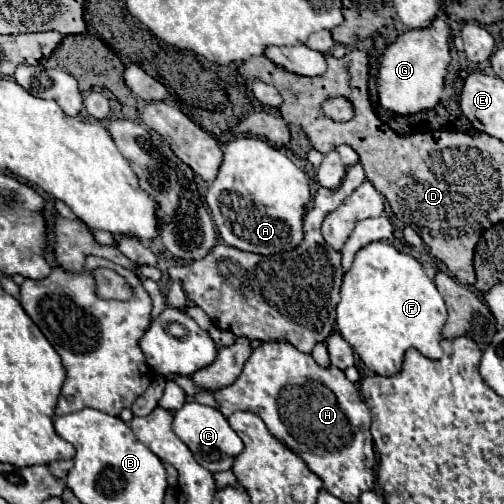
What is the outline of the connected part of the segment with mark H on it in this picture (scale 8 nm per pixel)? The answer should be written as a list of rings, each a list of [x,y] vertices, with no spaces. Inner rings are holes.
[[[262,342],[244,364],[244,370],[236,382],[212,390],[212,396],[218,402],[218,412],[226,418],[236,410],[246,410],[260,416],[270,434],[298,458],[302,458],[306,466],[324,482],[324,490],[342,502],[358,502],[360,492],[374,488],[376,456],[370,434],[370,410],[360,398],[356,384],[352,384],[342,370],[316,364],[310,354],[296,350],[288,342]]]

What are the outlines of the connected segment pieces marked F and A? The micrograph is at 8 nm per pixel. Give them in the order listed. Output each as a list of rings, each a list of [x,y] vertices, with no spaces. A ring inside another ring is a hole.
[[[386,240],[370,242],[356,252],[352,268],[344,274],[344,282],[340,288],[340,304],[336,308],[336,324],[342,338],[354,348],[354,352],[362,358],[362,362],[382,376],[392,376],[400,372],[402,358],[408,348],[420,350],[428,358],[440,358],[442,348],[442,328],[446,322],[446,304],[442,294],[436,290],[434,282],[426,276],[422,264],[408,252],[394,248]]]
[[[254,136],[254,138],[235,138],[224,148],[224,160],[220,164],[218,176],[208,188],[206,204],[212,212],[214,224],[218,226],[218,232],[222,240],[228,246],[234,246],[244,252],[254,252],[262,256],[282,254],[294,250],[304,240],[304,214],[306,204],[310,202],[310,184],[304,170],[294,166],[294,162],[286,156],[281,149],[274,148],[271,144]]]

